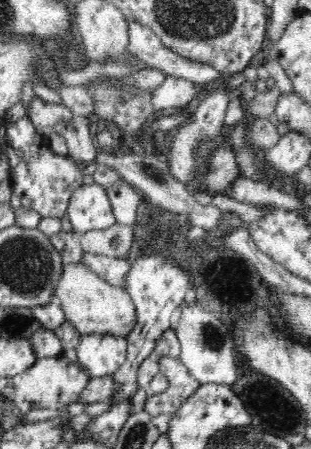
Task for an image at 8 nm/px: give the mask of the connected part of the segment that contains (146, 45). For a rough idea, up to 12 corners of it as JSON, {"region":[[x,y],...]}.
{"region":[[128,20],[128,51],[143,64],[193,84],[228,80],[213,66],[166,48]]}

